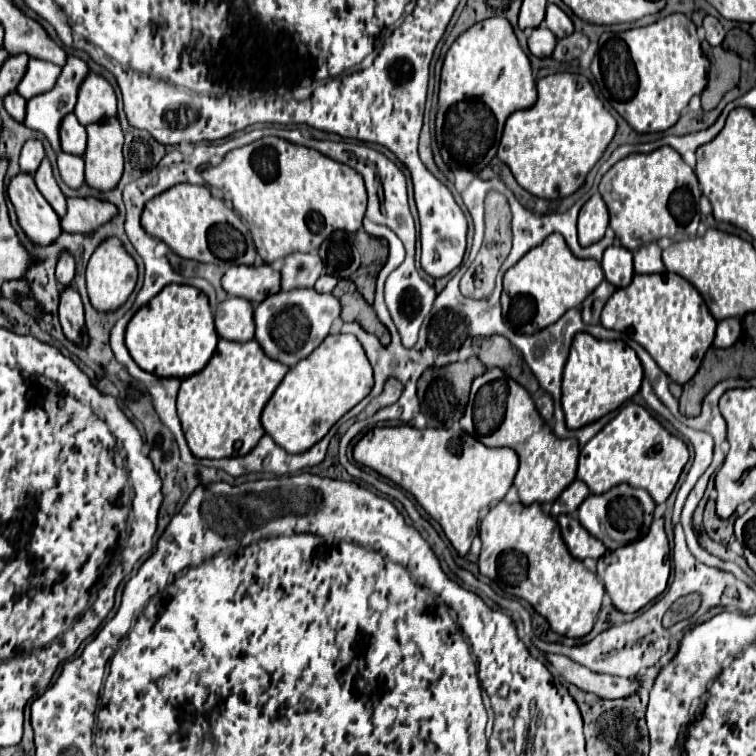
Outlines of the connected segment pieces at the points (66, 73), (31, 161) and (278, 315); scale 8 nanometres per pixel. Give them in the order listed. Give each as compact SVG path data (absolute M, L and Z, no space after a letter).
M67 56L67 62L63 66L63 72L61 76L57 78L55 86L49 90L49 92L43 92L39 96L33 96L31 100L27 100L27 116L25 116L25 126L27 128L33 128L33 130L39 130L45 134L45 138L51 142L53 150L55 152L61 152L61 146L59 146L59 124L61 124L61 118L69 112L73 112L75 108L75 102L77 102L77 92L79 92L79 84L83 82L83 78L87 76L89 68L87 64L77 58L77 56Z
M27 140L21 148L21 156L19 156L19 166L21 166L21 172L29 172L33 174L41 160L45 158L45 150L43 150L43 144L39 140Z
M299 288L295 292L277 292L267 296L253 312L255 340L265 356L285 366L295 366L307 358L331 332L333 322L339 318L339 300L333 294L319 294L313 288Z

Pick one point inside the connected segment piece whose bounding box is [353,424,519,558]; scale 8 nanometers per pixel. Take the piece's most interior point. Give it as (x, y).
(453, 476)

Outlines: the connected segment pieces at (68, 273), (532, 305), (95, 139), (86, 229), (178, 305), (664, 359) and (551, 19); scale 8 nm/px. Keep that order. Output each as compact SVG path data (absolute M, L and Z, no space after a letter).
M61 252L57 260L57 280L61 286L69 286L75 276L75 262L69 252Z
M551 234L543 244L531 248L515 266L503 276L503 292L509 294L511 304L505 314L509 326L519 334L537 334L549 324L557 322L569 308L581 302L603 282L603 270L597 260L577 258L569 252L565 238Z
M103 120L87 128L85 182L97 190L111 190L123 174L123 130L119 120Z
M67 198L67 214L61 218L65 232L89 234L103 222L109 222L117 214L115 204L99 198Z
M169 284L165 286L151 302L147 302L145 306L141 306L135 316L129 320L127 328L125 328L125 346L131 354L131 358L137 362L137 366L141 370L147 370L149 374L155 374L159 378L189 378L197 372L201 372L205 368L205 364L209 362L209 358L213 356L215 348L217 348L217 332L213 326L213 314L209 308L209 300L207 296L193 288L193 286L179 286L179 284Z
M671 272L633 276L627 288L617 288L607 300L601 324L609 330L629 332L677 384L685 384L695 376L717 328L717 320L709 314L699 292L685 278Z
M555 4L547 6L547 14L545 14L545 26L555 34L557 40L561 40L563 36L569 36L573 32L573 22L569 20L569 16Z

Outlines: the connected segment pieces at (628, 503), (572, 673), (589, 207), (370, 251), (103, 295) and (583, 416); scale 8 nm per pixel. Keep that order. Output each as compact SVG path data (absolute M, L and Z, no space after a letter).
M619 484L605 494L599 494L599 496L591 494L579 508L579 522L583 524L583 528L587 528L587 532L599 538L609 550L615 550L621 544L613 544L613 542L629 544L647 534L653 520L653 508L655 508L655 502L645 490L633 488L629 484Z
M545 654L545 658L567 682L575 684L583 692L589 692L601 698L627 698L637 692L635 678L597 674L561 654Z
M593 194L579 212L579 222L577 222L579 244L589 246L589 244L599 242L607 230L607 224L609 224L607 206L601 194Z
M363 230L355 232L355 234L347 234L347 232L333 232L329 236L329 240L323 242L319 249L319 256L325 262L325 272L337 278L349 278L357 290L365 296L365 300L371 304L373 302L373 294L375 294L375 278L379 274L379 270L383 268L385 260L387 260L387 242L385 240L377 240L367 236Z
M105 238L93 252L89 264L87 264L87 292L91 298L91 304L99 310L99 312L107 312L107 310L115 310L121 304L125 304L125 300L129 298L129 294L133 292L137 282L137 264L135 260L129 256L129 252L123 248L119 238Z
M579 332L571 344L567 364L563 368L563 396L561 406L565 424L571 430L587 426L607 412L619 408L625 400L639 392L643 380L643 366L637 354L621 340L597 340L587 332Z

